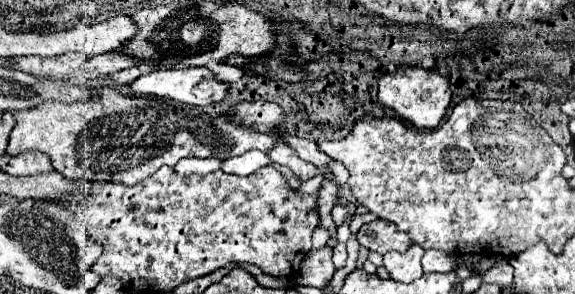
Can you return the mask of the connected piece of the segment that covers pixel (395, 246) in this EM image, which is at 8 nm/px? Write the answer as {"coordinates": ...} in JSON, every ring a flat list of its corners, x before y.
{"coordinates":[[378,220,378,222,370,222,370,224,364,224,358,234,356,234,358,242,368,248,368,250,374,250,378,254,386,254,390,250,396,250,396,252,406,252,408,246,412,244,408,234,402,234,396,230,396,226,388,220]]}

